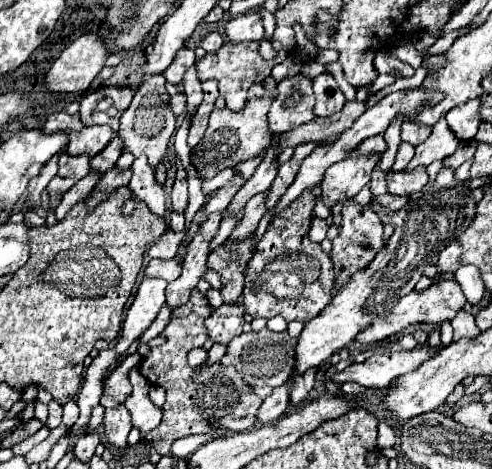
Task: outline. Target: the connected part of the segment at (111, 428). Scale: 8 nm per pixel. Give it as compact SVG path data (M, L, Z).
M108 409L104 415L104 433L108 443L114 449L124 449L128 445L128 433L132 429L132 421L130 421L130 413L128 409Z

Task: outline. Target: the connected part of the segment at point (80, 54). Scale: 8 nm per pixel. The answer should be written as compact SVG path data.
M96 33L78 37L52 63L44 77L48 93L82 93L90 87L94 77L102 71L108 51Z

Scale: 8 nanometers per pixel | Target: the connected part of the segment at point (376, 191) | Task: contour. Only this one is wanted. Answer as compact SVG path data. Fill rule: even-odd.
M376 167L374 173L372 173L372 179L370 179L370 191L372 191L374 197L386 193L386 173L384 173L380 167Z

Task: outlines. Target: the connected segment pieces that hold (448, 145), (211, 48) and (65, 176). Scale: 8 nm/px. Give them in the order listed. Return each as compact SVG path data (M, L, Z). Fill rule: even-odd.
M442 117L434 127L432 127L432 133L430 137L416 147L416 155L414 159L410 161L410 165L406 167L406 171L412 171L416 169L418 165L424 165L428 167L432 161L442 161L444 157L452 155L460 145L460 139L450 131L446 119Z
M212 31L202 39L202 49L206 53L216 53L222 47L222 43L224 43L224 37L218 31Z
M64 153L58 161L58 173L50 181L48 191L50 191L50 209L54 211L62 199L62 193L68 191L72 185L76 185L82 177L86 177L90 171L90 157L86 155L68 155Z

